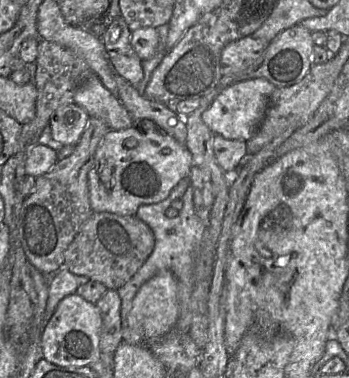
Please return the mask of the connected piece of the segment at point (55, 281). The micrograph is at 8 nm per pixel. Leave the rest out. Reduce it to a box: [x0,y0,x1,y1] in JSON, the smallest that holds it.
[42,267,90,330]

